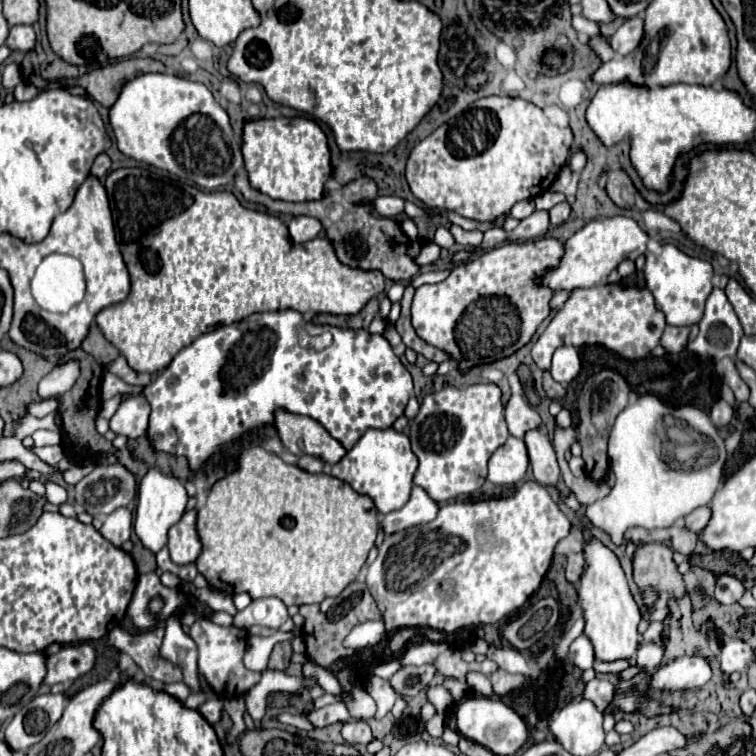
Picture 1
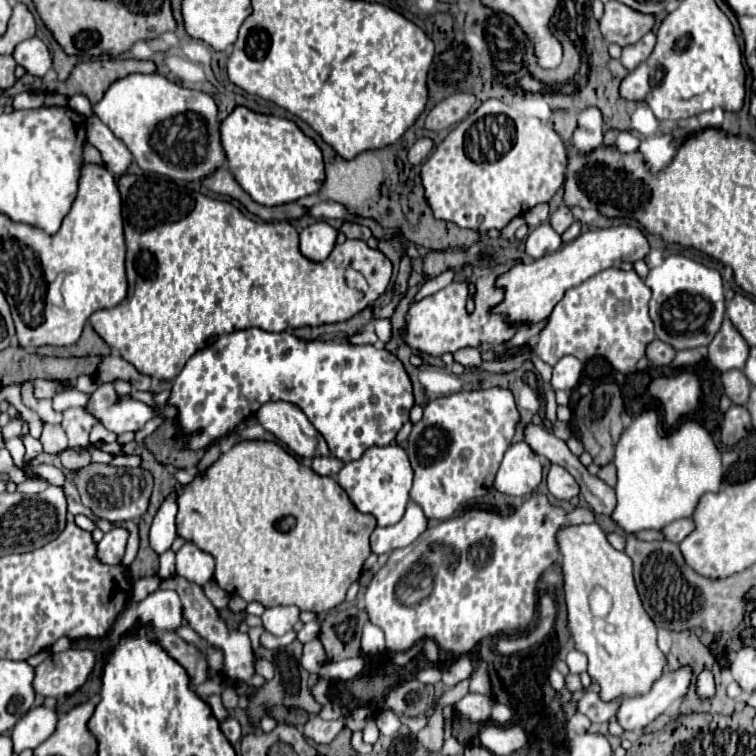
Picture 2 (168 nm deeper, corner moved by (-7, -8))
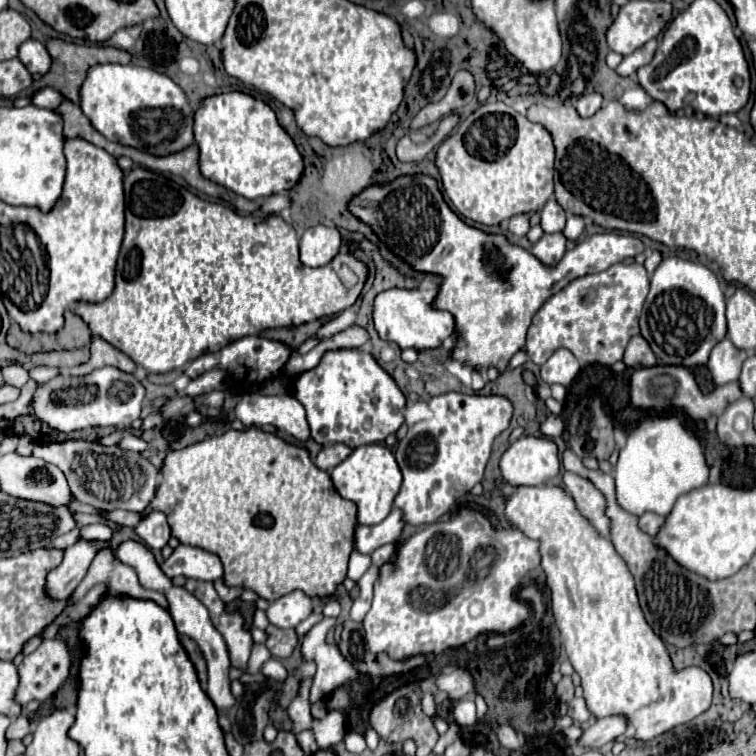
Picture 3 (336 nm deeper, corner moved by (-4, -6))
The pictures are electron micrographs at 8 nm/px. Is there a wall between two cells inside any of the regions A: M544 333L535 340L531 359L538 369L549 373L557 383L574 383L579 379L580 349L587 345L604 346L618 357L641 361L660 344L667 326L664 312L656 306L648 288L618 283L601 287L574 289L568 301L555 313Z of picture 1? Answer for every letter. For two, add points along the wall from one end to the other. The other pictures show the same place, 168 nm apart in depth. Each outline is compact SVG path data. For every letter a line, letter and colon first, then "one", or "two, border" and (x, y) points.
A: two, border (579, 349), (571, 344), (560, 346), (551, 356), (549, 372)

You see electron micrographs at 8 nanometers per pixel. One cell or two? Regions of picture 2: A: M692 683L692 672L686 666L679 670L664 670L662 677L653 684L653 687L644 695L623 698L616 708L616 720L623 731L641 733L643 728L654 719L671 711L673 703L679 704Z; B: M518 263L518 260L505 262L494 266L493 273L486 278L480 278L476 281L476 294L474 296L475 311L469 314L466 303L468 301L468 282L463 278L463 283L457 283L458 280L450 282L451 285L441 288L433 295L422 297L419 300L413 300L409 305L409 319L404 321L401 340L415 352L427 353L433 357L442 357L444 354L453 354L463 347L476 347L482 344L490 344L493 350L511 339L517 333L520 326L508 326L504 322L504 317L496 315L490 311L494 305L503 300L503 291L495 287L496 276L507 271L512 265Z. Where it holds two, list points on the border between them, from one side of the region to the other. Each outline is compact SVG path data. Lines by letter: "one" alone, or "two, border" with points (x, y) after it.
A: one
B: one

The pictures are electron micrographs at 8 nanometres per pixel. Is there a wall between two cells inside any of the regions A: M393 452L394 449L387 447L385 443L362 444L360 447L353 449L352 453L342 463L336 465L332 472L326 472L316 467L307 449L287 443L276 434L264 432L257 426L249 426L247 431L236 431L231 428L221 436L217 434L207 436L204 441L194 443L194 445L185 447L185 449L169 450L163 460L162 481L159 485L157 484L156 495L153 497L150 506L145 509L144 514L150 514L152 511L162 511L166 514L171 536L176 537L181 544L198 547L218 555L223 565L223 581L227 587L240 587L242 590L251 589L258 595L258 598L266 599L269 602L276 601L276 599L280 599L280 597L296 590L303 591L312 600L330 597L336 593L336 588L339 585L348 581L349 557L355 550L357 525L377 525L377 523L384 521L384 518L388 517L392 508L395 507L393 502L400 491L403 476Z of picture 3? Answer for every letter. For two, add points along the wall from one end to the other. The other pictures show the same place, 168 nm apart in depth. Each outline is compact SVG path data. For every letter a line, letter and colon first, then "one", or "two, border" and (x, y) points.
A: two, border (329, 472), (328, 474), (335, 490), (342, 497), (351, 500), (355, 504), (358, 523)

